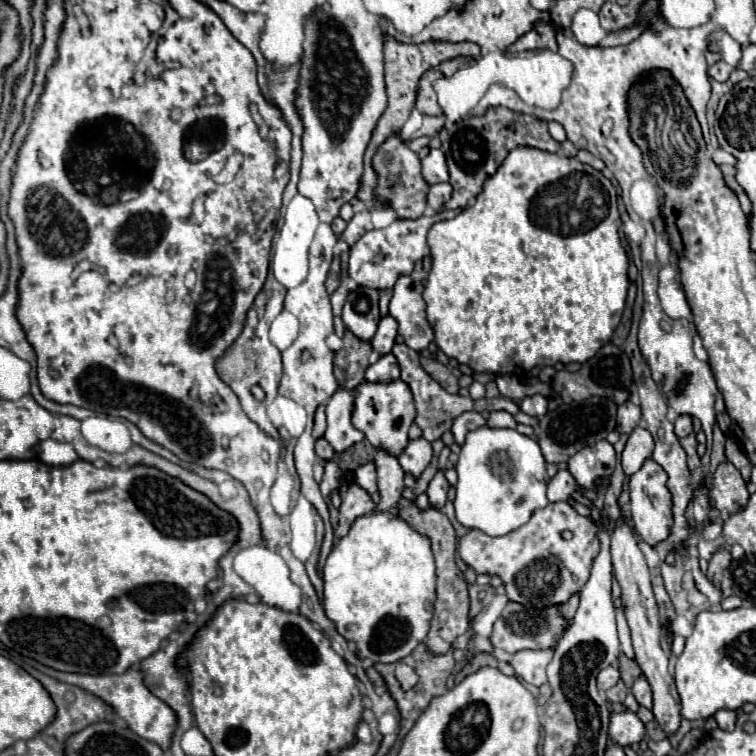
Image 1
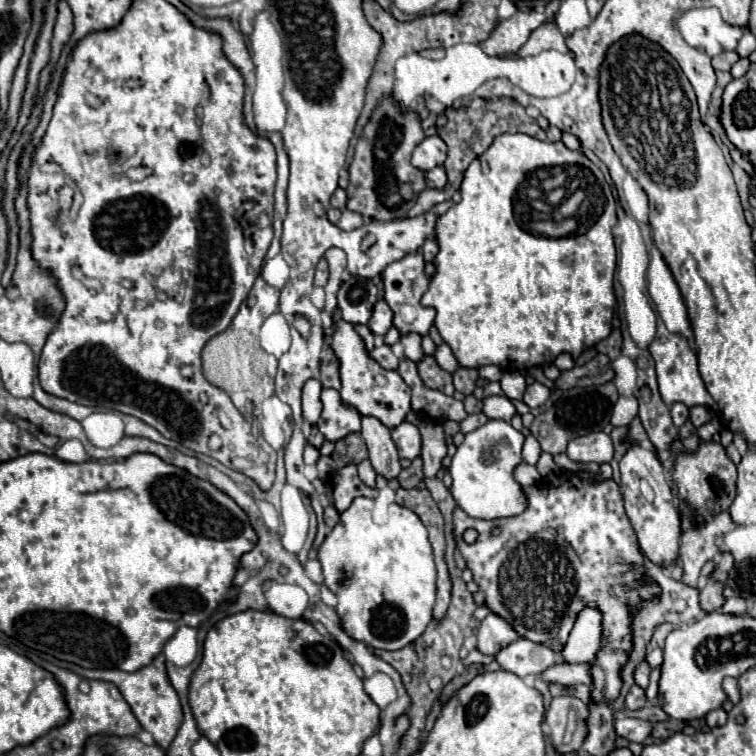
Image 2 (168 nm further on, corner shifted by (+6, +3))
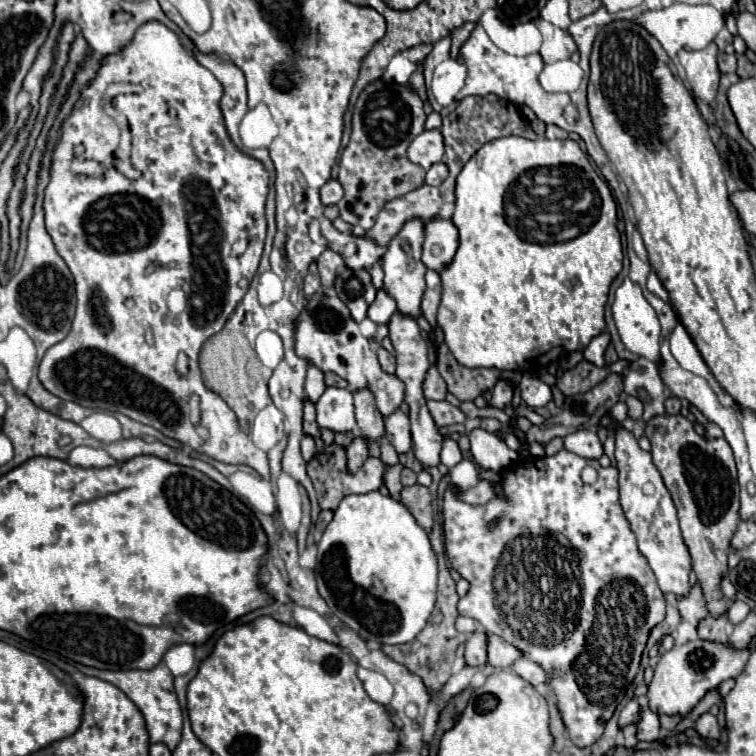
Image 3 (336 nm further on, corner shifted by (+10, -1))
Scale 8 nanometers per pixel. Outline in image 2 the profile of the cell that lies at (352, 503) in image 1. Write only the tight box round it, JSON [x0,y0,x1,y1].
[333,464,377,514]

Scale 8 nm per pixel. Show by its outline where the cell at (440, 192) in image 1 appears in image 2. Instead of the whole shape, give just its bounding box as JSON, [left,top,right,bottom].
[425,166,447,190]

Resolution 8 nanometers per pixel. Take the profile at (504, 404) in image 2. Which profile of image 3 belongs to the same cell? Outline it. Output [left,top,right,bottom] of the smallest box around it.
[489,380,513,408]

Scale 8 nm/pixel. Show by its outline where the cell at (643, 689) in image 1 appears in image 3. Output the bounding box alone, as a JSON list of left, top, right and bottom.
[619,700,639,728]

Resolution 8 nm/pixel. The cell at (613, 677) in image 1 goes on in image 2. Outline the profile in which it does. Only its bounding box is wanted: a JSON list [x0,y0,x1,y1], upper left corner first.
[541,664,593,686]

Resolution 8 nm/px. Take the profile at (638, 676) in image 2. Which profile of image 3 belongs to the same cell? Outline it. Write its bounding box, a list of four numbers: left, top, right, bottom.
[637,695,661,742]

